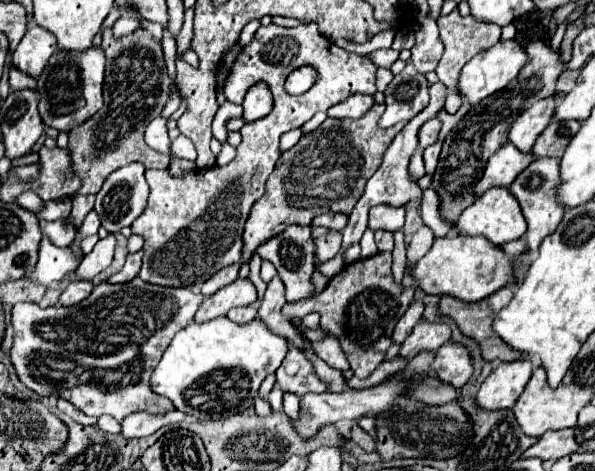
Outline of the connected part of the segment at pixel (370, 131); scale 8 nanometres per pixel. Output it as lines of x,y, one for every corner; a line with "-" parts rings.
373,105
361,119
325,119
319,129
303,135
295,147
285,151
277,161
275,171
267,179
265,195
253,205
243,231
243,261
255,253
255,249
283,231
291,223
309,225
321,213
349,213
359,197
367,179
375,173
383,159
383,151
391,145
391,139
403,129
405,123
397,123
391,129
377,125
385,105

